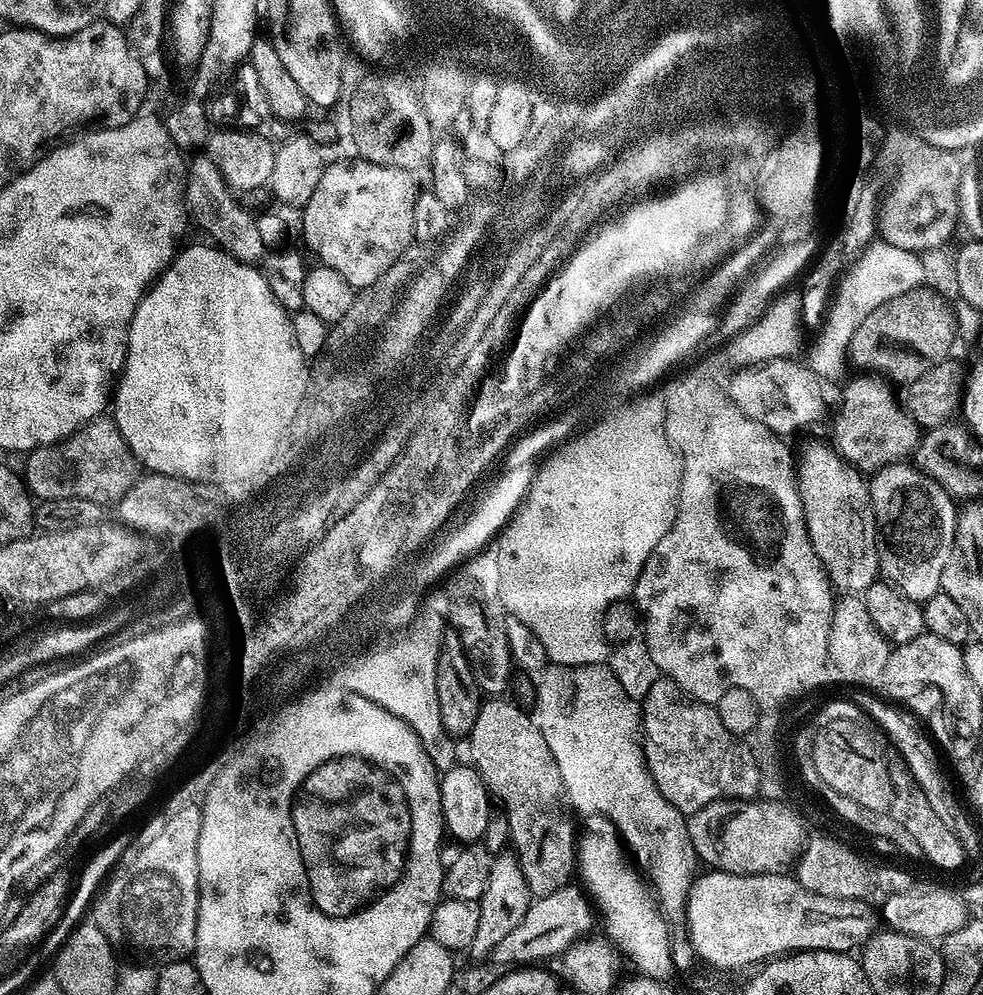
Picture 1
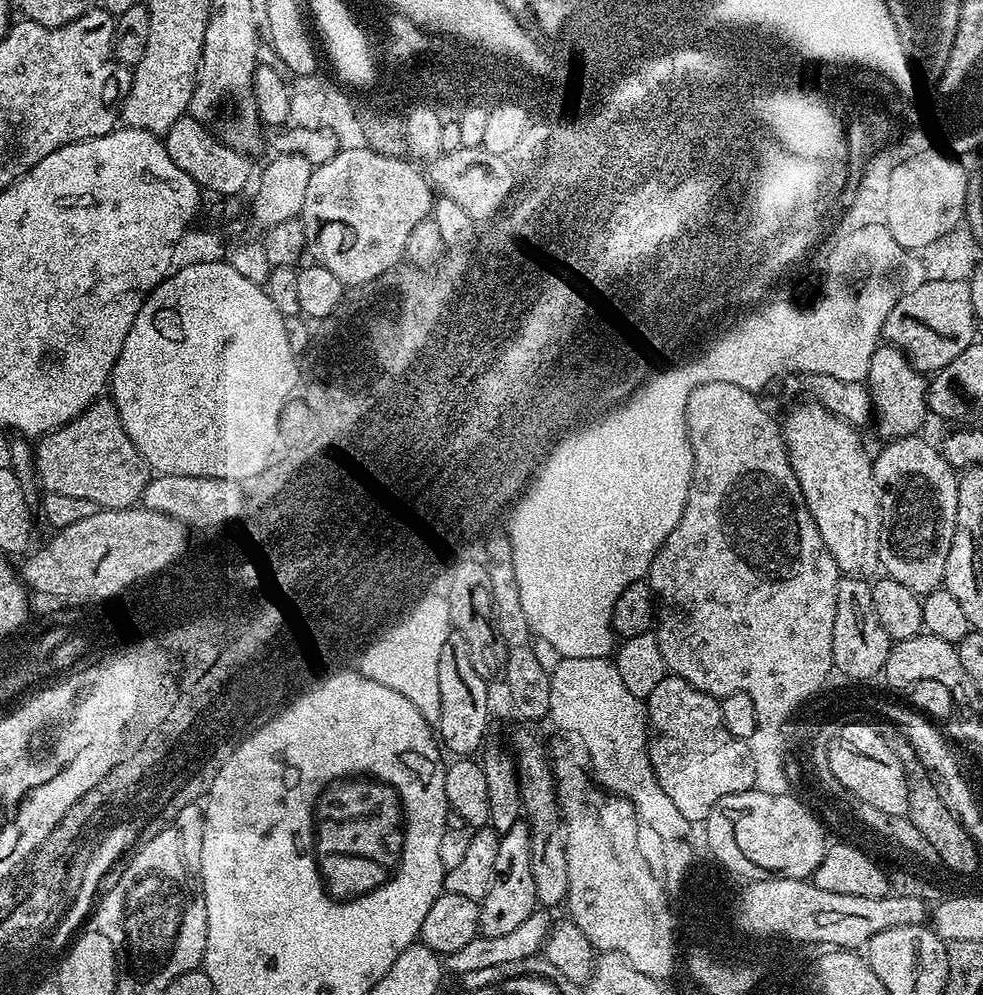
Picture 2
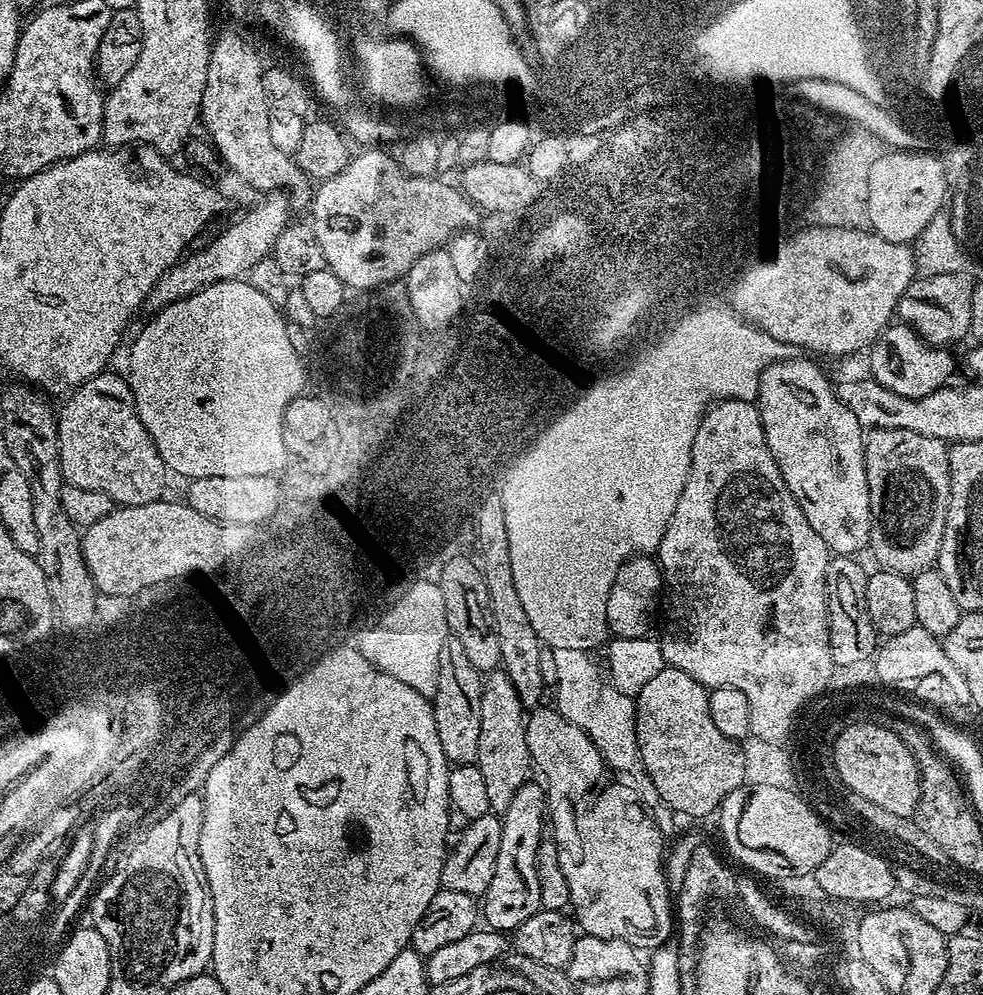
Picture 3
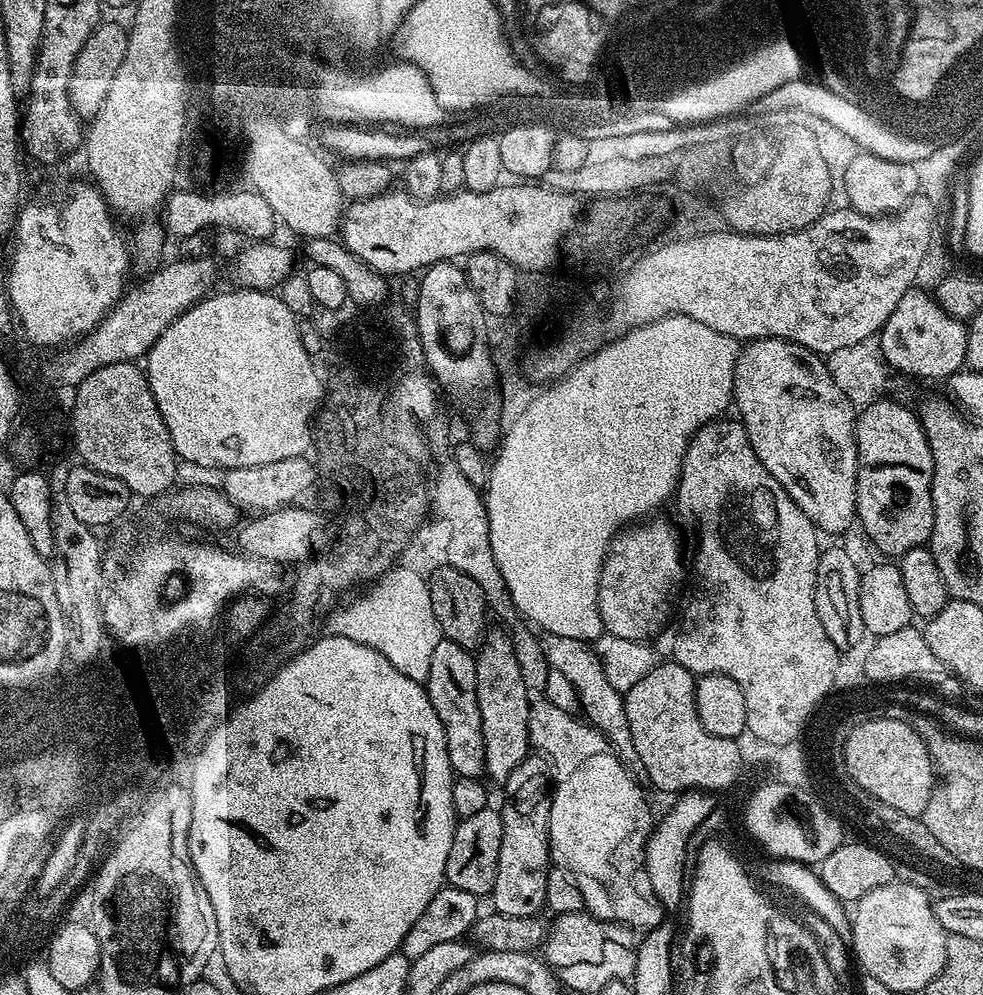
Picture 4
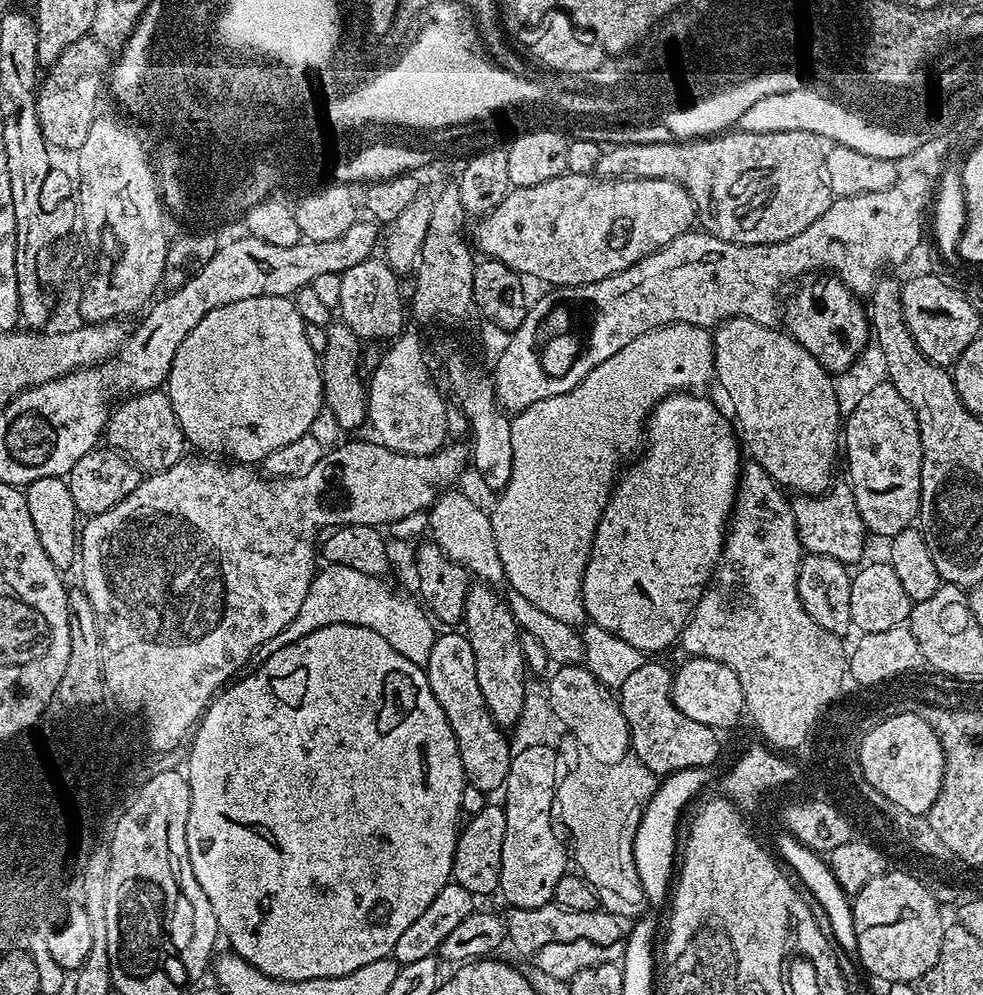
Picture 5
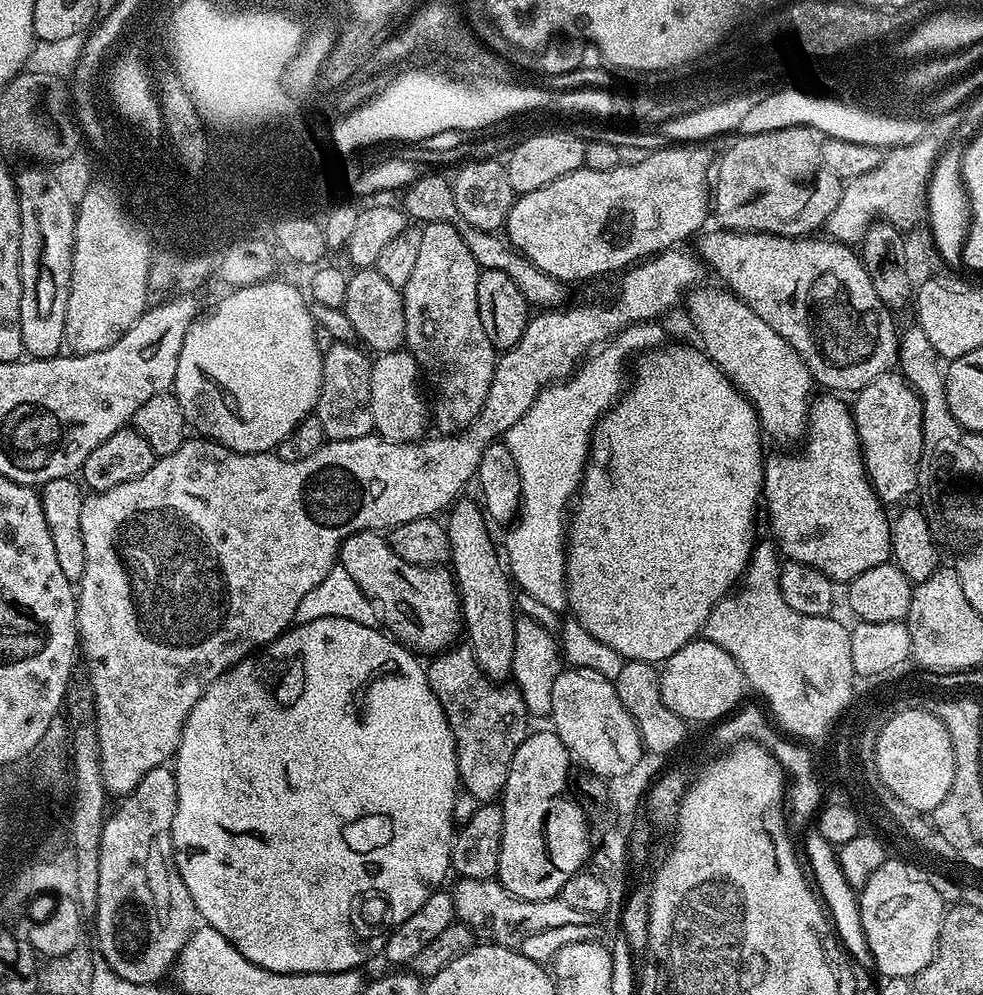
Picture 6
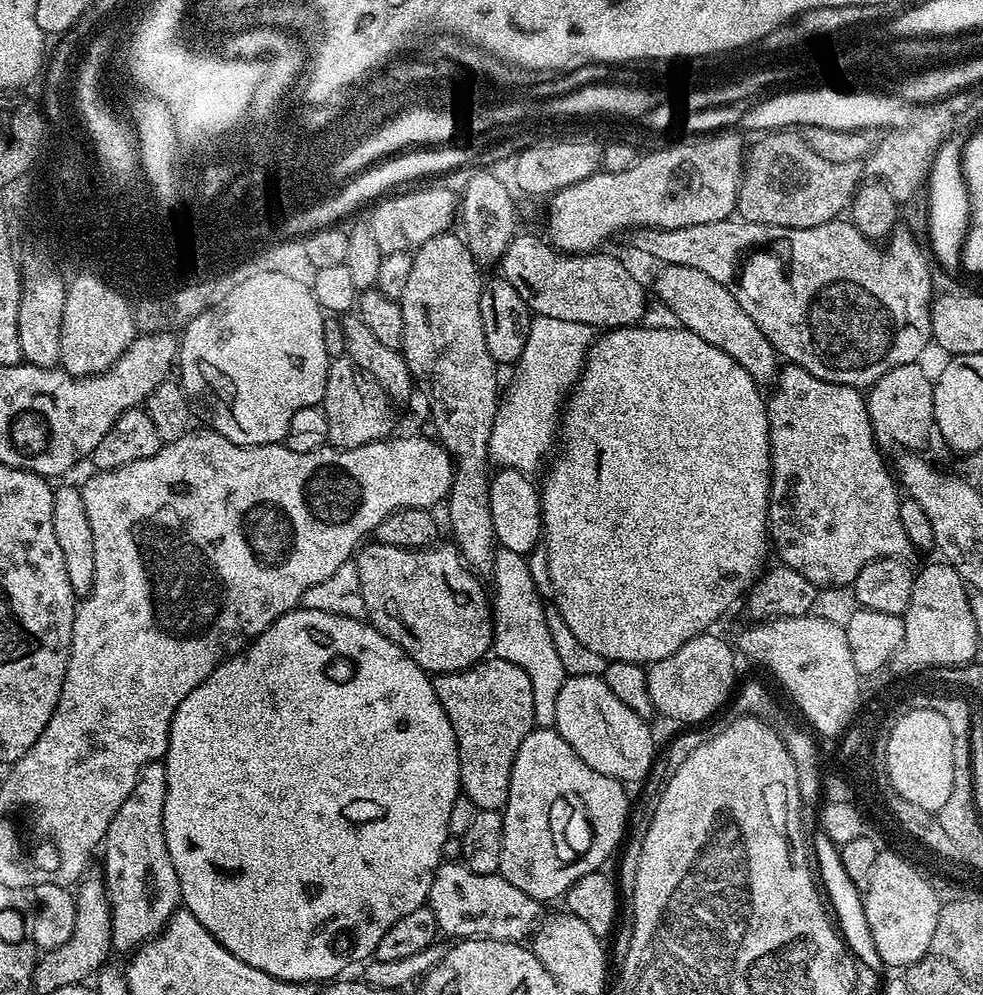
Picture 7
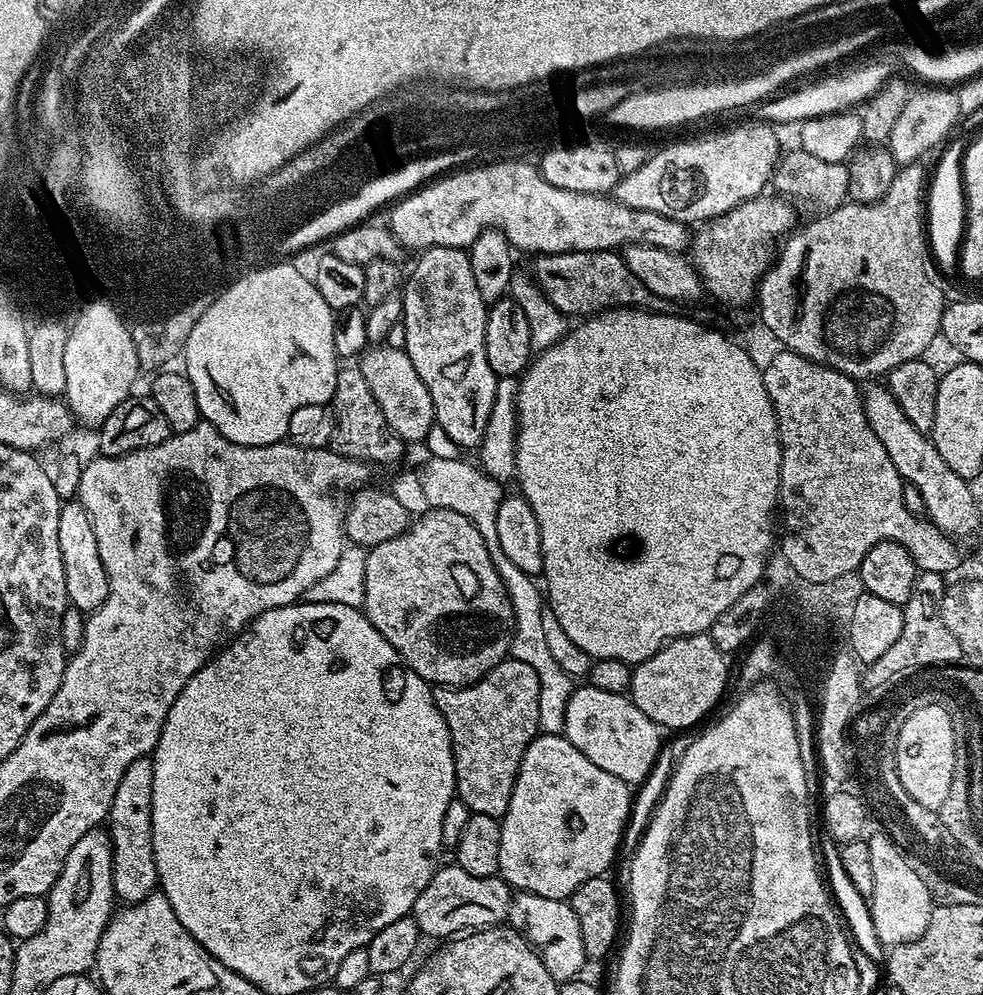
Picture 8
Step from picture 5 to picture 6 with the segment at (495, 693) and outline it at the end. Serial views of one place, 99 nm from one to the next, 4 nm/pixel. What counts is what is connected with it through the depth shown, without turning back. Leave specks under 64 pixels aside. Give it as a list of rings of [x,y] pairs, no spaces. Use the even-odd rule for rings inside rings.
[[[464,499],[453,503],[446,519],[452,551],[450,571],[460,593],[462,628],[466,636],[468,632],[467,643],[481,670],[491,680],[504,682],[511,677],[514,662],[515,624],[518,619],[514,584],[498,551],[497,541],[496,544],[492,541],[492,532],[488,529],[490,521],[483,507],[477,501],[475,504]]]

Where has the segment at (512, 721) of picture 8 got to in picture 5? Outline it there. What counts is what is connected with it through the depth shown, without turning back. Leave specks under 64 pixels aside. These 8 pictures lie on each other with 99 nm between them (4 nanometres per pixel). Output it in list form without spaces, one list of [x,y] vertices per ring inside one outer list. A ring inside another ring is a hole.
[[[460,630],[441,631],[434,642],[434,650],[430,650],[426,671],[430,690],[434,698],[438,698],[438,706],[442,706],[442,714],[446,714],[446,722],[450,722],[450,730],[456,735],[465,781],[486,794],[499,793],[510,774],[512,745],[505,729],[494,722],[486,698],[482,698],[478,674],[474,670],[474,650],[467,635]]]

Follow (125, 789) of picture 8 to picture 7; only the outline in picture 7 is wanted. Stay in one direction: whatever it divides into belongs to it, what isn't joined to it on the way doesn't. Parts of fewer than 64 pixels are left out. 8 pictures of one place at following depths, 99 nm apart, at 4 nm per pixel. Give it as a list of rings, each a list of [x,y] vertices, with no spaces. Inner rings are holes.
[[[155,760],[138,774],[134,782],[134,790],[126,802],[114,814],[110,826],[104,835],[102,853],[104,852],[104,887],[108,889],[108,904],[112,908],[112,946],[118,953],[131,954],[146,940],[152,939],[164,931],[166,923],[176,913],[181,903],[180,883],[174,870],[174,862],[170,862],[170,854],[166,850],[166,838],[162,826],[162,810],[166,802],[166,770],[161,761]]]

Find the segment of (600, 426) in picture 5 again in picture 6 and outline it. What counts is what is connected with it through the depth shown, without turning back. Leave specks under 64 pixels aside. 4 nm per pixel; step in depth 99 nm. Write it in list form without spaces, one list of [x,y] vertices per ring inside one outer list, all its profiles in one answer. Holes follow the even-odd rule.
[[[656,322],[631,324],[603,349],[605,352],[593,362],[592,368],[581,367],[571,378],[541,388],[530,410],[526,410],[526,414],[518,418],[518,422],[514,422],[514,426],[510,426],[508,431],[506,443],[510,454],[514,454],[514,462],[518,462],[518,474],[522,478],[522,494],[518,519],[507,529],[508,537],[505,538],[504,544],[502,540],[502,552],[506,557],[506,567],[515,587],[521,592],[530,594],[530,598],[550,606],[550,610],[555,612],[563,613],[568,608],[566,578],[568,554],[564,541],[566,521],[570,516],[570,505],[579,493],[580,479],[584,477],[584,466],[588,462],[592,447],[592,431],[596,428],[600,417],[611,410],[612,405],[625,391],[624,359],[631,352],[637,351],[636,353],[643,354],[665,343],[664,332],[660,326]]]

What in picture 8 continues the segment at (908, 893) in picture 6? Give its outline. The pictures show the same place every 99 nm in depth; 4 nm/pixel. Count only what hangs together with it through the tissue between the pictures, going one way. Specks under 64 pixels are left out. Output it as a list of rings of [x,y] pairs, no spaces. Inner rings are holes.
[[[878,830],[868,839],[873,864],[874,894],[870,897],[870,907],[874,928],[884,946],[909,944],[917,940],[930,926],[930,914],[934,901],[926,883],[915,873],[915,863],[885,831]]]

